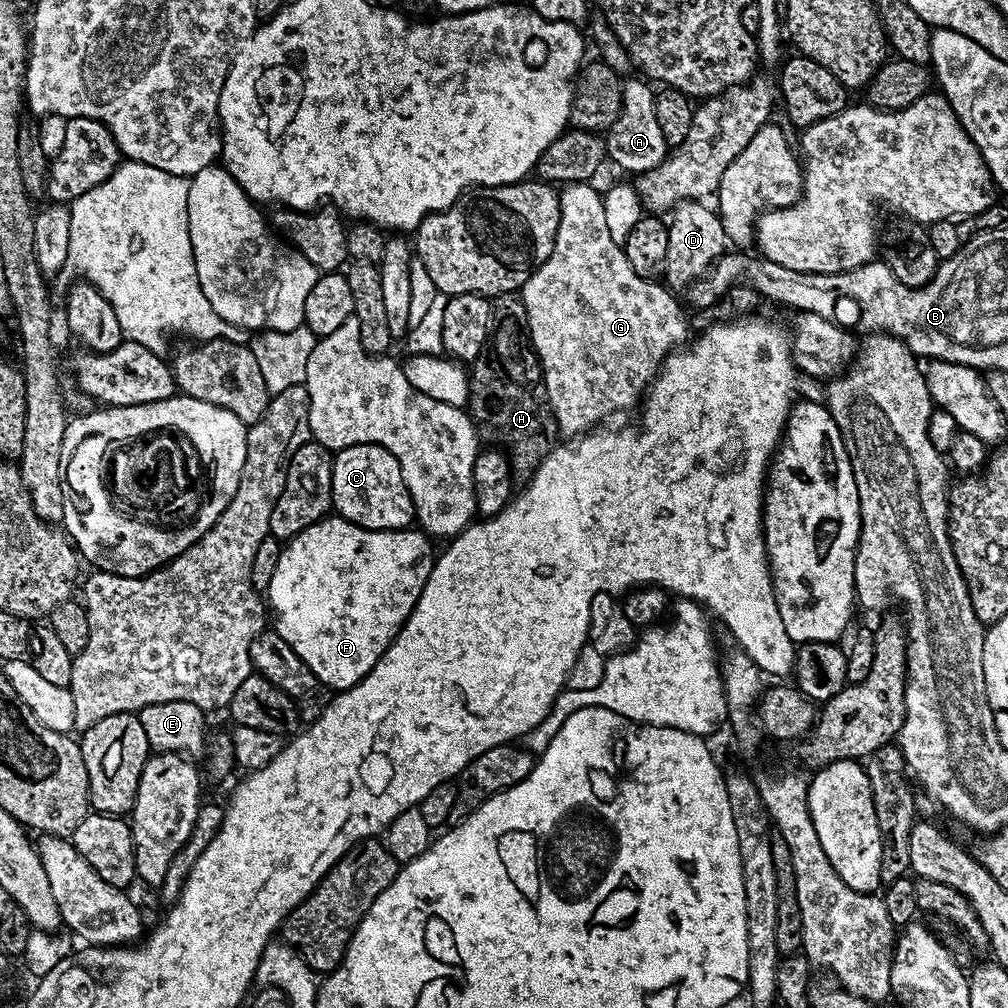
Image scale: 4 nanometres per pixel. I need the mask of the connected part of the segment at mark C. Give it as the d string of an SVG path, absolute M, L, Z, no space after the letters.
M355 444L335 453L332 462L332 502L343 519L357 524L359 528L378 532L404 530L414 520L412 499L406 490L398 458L377 444Z

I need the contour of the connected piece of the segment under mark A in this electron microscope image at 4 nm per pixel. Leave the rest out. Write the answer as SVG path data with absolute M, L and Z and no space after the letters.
M640 80L623 81L620 90L620 113L614 126L606 133L607 159L611 163L613 160L618 167L625 168L631 174L654 170L670 151L666 138L662 138L662 129L659 128L658 118L654 114L656 92L651 83Z

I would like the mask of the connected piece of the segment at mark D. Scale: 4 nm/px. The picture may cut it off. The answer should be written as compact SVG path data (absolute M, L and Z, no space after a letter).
M686 200L671 209L672 220L667 221L668 241L664 267L664 276L669 289L686 289L688 285L707 273L726 251L726 245L729 243L728 235L724 232L719 215L713 209L711 212L706 205L707 203L698 200Z

